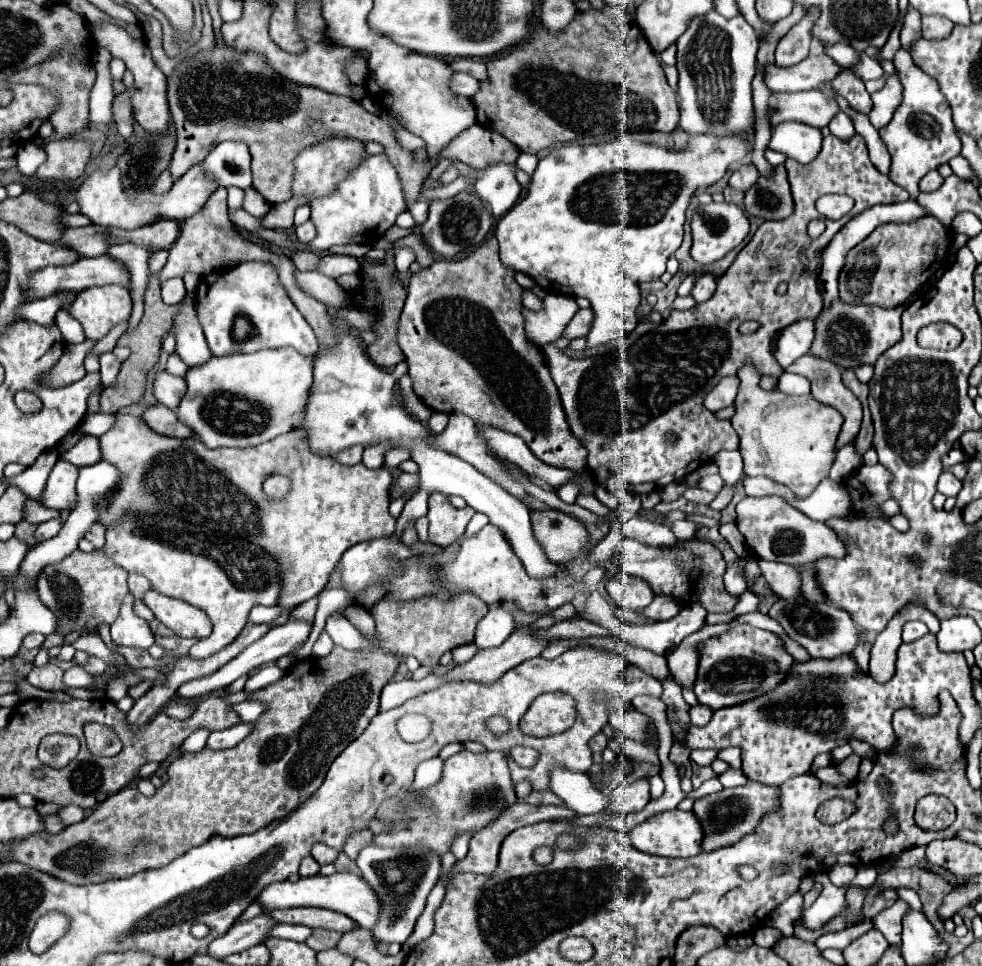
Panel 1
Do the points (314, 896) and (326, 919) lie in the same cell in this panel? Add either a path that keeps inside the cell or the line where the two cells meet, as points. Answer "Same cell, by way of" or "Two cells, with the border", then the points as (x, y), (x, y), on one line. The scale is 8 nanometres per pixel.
Two cells, with the border (269, 912), (278, 909), (300, 907), (324, 908), (348, 916), (356, 922), (356, 925)

